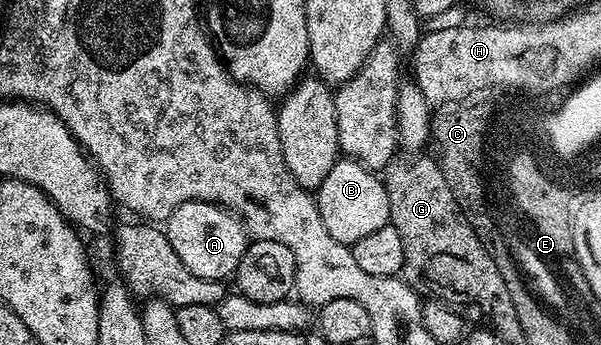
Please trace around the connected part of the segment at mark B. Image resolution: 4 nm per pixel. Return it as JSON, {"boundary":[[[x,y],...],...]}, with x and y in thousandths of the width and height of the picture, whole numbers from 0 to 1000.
{"boundary":[[[564,461],[557,484],[544,504],[544,519],[524,551],[531,623],[537,623],[537,658],[544,658],[544,681],[551,693],[564,693],[564,704],[586,716],[597,704],[597,693],[606,693],[611,681],[619,681],[631,670],[631,658],[649,649],[647,635],[647,580],[641,551],[641,528],[622,493],[599,478],[592,461]]]}

